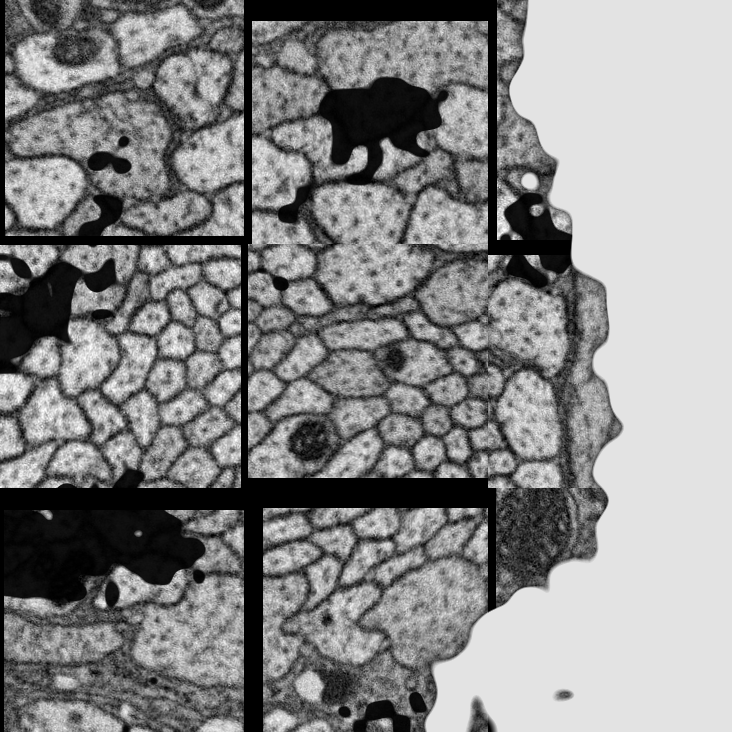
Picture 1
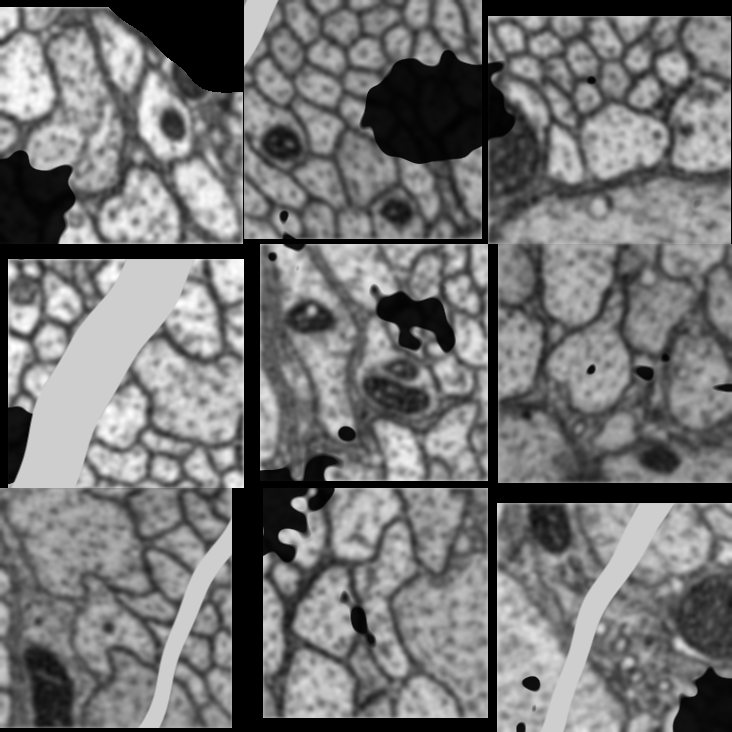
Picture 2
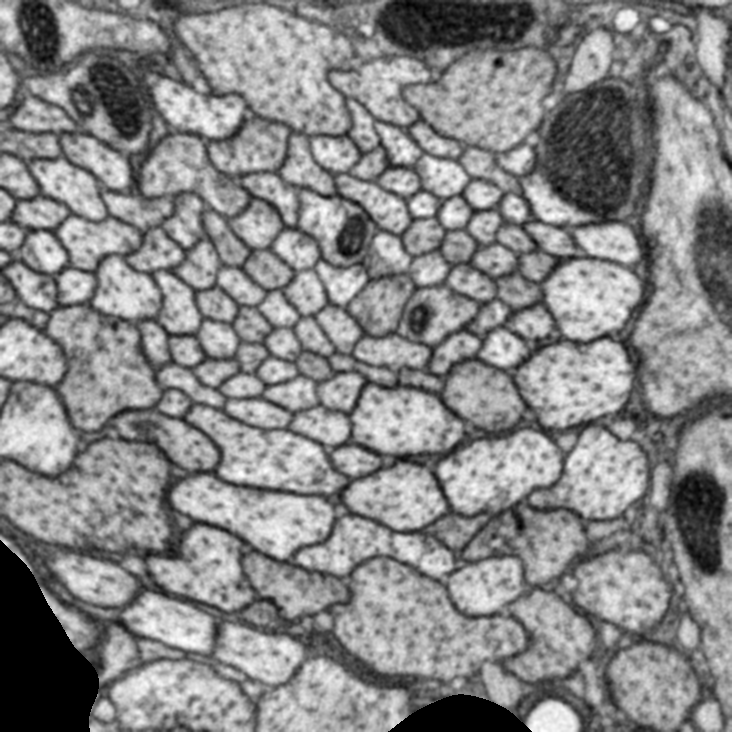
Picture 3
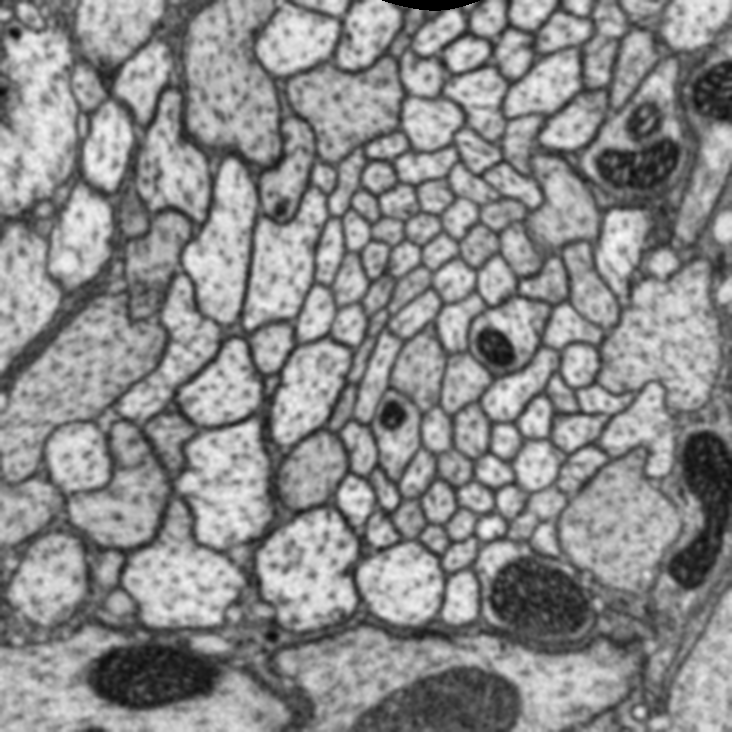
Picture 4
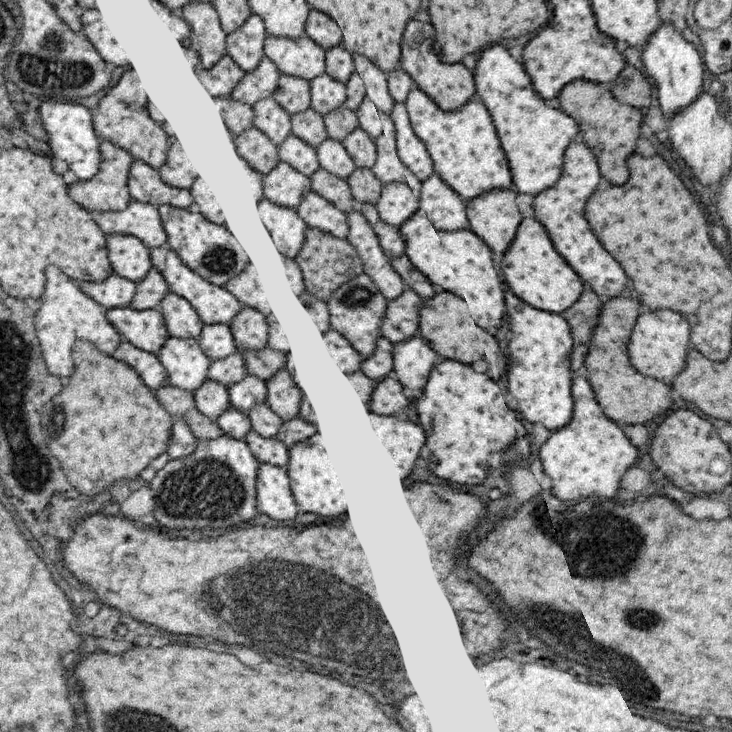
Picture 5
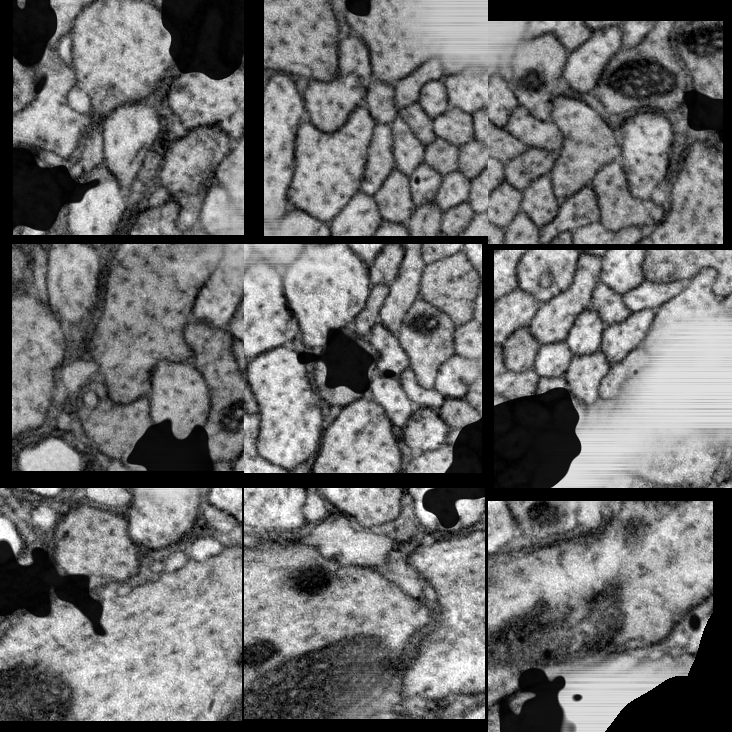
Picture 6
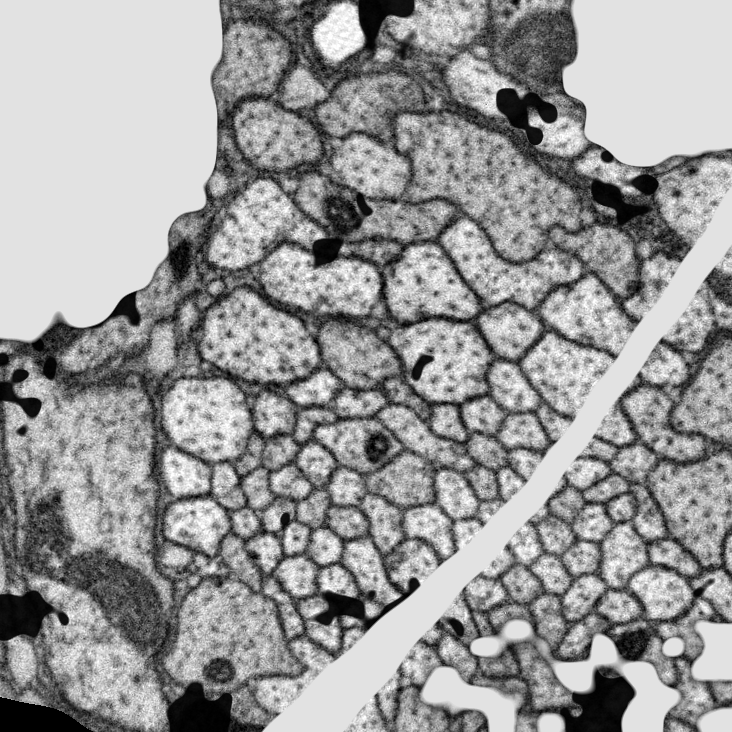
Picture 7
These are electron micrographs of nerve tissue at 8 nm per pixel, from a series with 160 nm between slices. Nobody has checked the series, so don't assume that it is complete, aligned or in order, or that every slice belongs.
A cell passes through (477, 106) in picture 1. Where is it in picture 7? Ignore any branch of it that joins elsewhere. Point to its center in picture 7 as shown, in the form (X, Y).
(371, 167)

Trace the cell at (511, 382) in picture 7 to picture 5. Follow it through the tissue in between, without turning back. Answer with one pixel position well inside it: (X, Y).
(445, 209)

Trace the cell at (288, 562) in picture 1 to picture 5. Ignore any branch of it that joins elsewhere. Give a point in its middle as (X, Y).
(129, 257)

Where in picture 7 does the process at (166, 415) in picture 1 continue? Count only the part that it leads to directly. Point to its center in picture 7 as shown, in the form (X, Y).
(553, 577)

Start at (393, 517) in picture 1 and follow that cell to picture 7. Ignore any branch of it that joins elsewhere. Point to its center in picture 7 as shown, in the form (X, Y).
(335, 583)

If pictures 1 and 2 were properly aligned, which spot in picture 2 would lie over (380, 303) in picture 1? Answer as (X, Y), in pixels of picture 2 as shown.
(469, 202)

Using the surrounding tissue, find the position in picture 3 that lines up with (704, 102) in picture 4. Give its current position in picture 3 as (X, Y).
(45, 34)

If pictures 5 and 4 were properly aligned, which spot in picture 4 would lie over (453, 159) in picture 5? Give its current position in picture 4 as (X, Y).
(302, 261)

